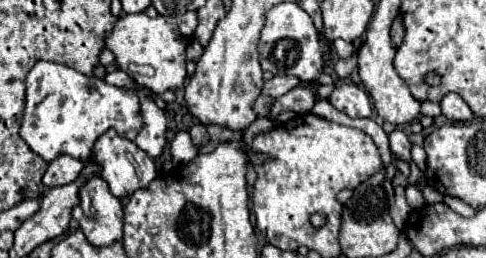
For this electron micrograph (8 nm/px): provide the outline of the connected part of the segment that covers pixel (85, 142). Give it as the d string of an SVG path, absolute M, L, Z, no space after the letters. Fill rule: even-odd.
M36 62L26 76L26 104L20 136L30 150L46 162L62 154L86 162L96 138L108 128L114 128L128 140L136 140L142 126L140 98L132 88L118 88L54 62Z

